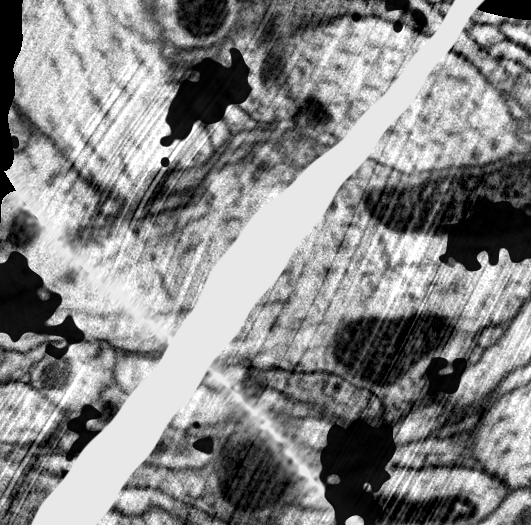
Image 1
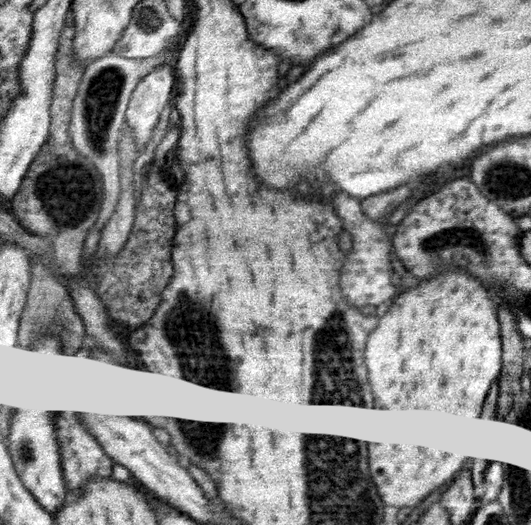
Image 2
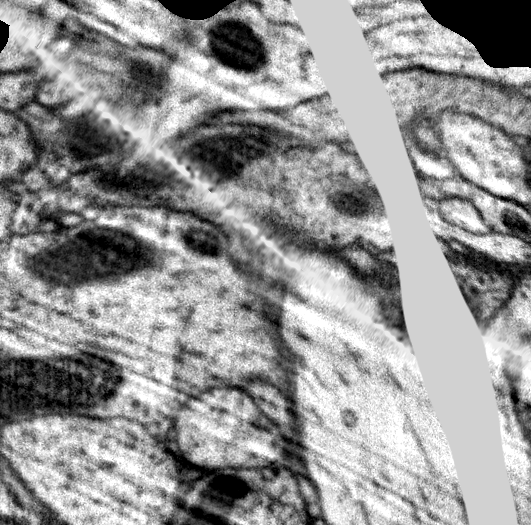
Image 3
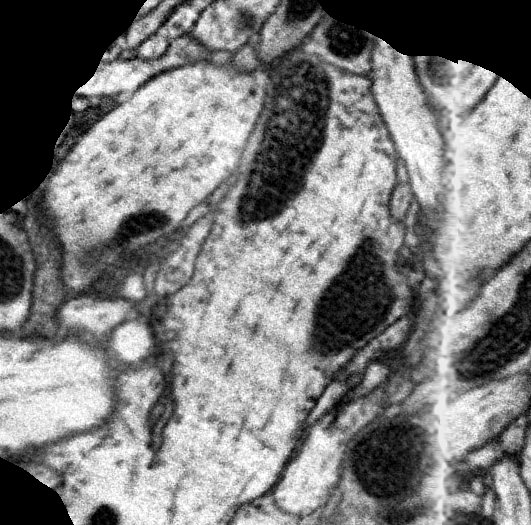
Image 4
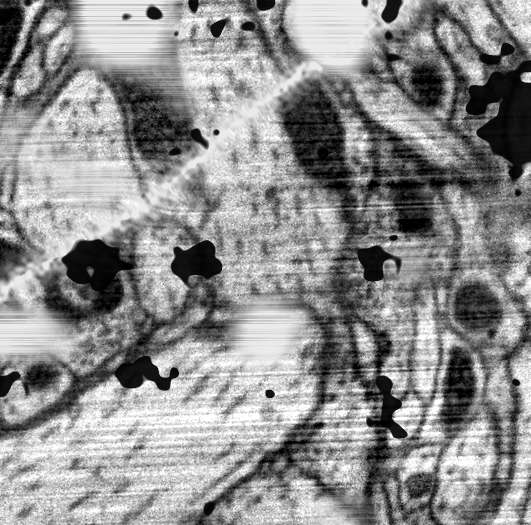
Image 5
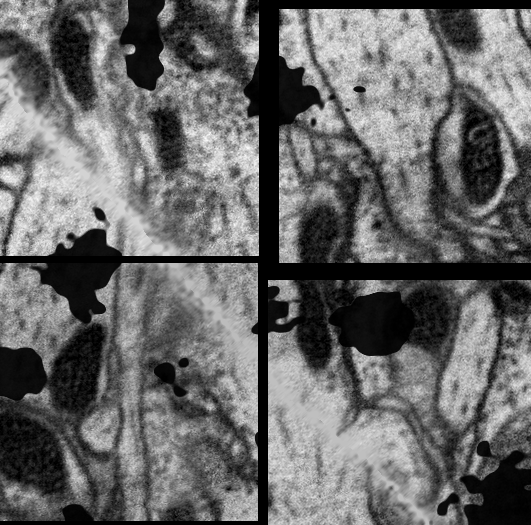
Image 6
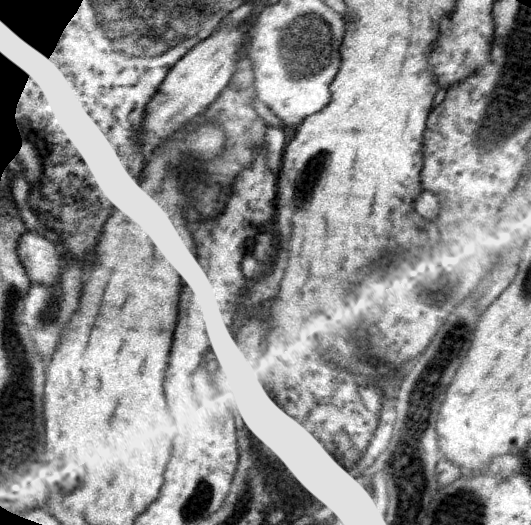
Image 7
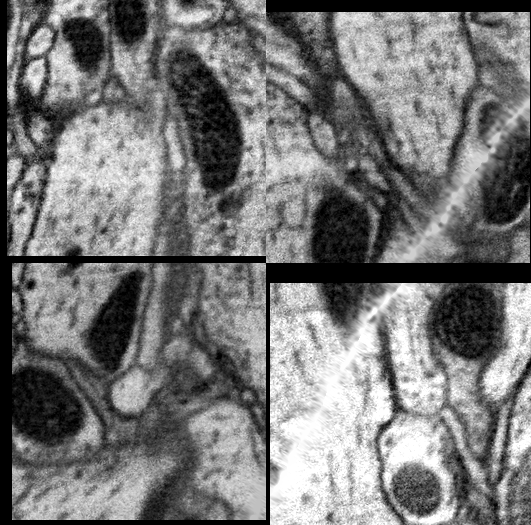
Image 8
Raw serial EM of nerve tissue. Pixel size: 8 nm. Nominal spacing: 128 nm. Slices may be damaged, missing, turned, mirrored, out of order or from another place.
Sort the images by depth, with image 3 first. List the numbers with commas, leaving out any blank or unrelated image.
3, 5, 2, 1, 4, 8, 6, 7

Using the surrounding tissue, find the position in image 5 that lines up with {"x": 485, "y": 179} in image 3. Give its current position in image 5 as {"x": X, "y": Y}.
{"x": 448, "y": 455}

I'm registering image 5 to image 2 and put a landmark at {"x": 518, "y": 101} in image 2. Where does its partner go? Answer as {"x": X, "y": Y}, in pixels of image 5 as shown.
{"x": 42, "y": 466}

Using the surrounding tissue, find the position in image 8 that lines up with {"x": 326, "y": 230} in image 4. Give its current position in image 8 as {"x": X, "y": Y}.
{"x": 273, "y": 181}

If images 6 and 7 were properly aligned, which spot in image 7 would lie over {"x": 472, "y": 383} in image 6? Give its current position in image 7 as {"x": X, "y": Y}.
{"x": 177, "y": 95}

